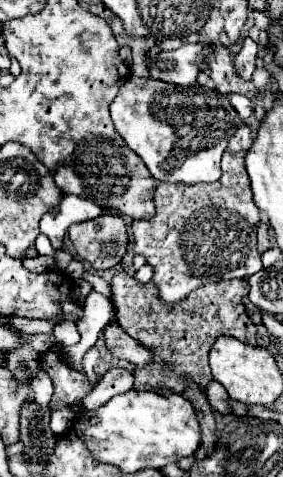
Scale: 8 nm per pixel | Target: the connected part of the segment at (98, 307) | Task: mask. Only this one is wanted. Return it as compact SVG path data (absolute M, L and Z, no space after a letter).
M98 292L88 294L84 302L84 316L76 322L82 338L76 346L62 348L64 358L68 358L68 362L72 362L72 366L76 366L76 370L80 370L83 374L85 371L82 368L82 356L90 346L96 344L98 332L110 322L110 312L112 312L112 300L104 298Z

